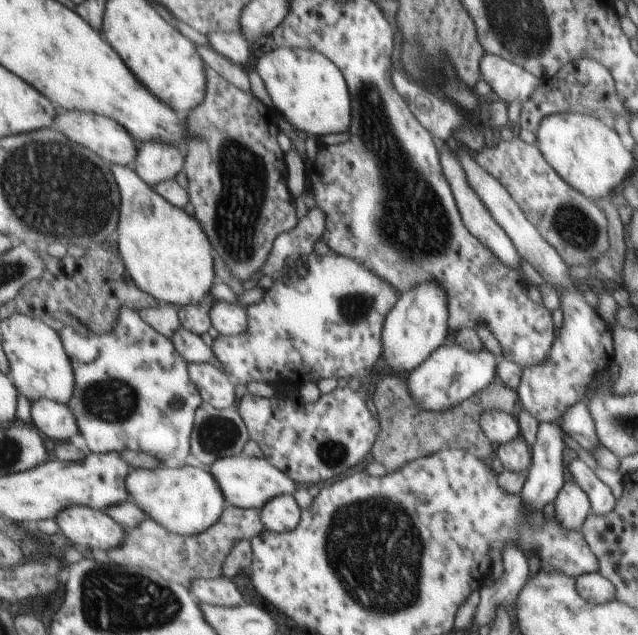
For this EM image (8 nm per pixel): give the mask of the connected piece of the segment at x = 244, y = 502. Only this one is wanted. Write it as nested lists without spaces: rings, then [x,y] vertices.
[[[238,455],[222,457],[214,460],[212,464],[206,468],[216,484],[218,484],[223,497],[226,499],[227,505],[238,507],[239,509],[259,510],[264,503],[275,497],[277,494],[293,494],[297,484],[278,470],[276,466],[269,463],[263,457],[254,458],[246,455],[239,457]]]

